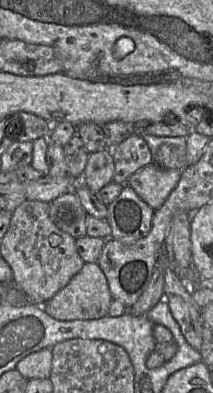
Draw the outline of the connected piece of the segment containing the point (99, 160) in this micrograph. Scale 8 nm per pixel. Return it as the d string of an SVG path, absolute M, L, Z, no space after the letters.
M104 150L89 153L87 164L80 183L96 194L104 186L113 181L114 161L112 151Z

